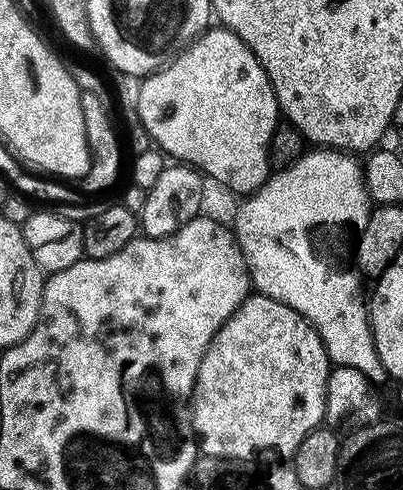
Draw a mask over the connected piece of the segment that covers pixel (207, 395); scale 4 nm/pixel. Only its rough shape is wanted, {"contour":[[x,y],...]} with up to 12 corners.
{"contour":[[265,292],[200,363],[207,457],[293,458],[326,416],[320,335]]}

